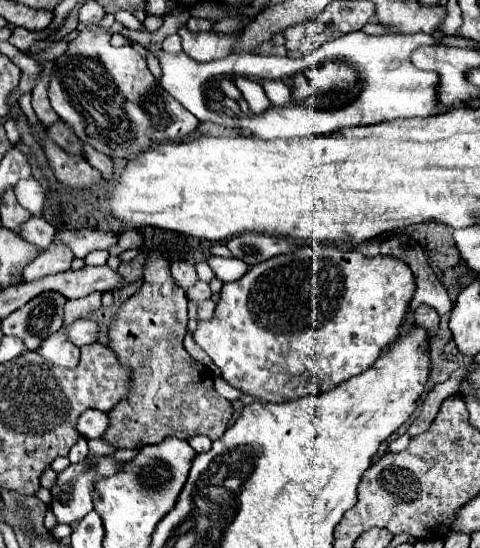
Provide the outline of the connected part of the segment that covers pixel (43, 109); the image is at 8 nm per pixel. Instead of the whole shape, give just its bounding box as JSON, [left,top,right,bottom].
[32,61,59,126]

